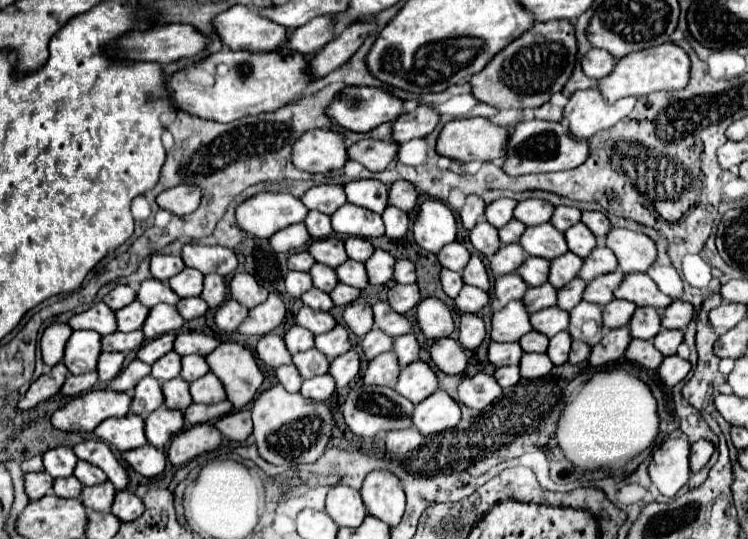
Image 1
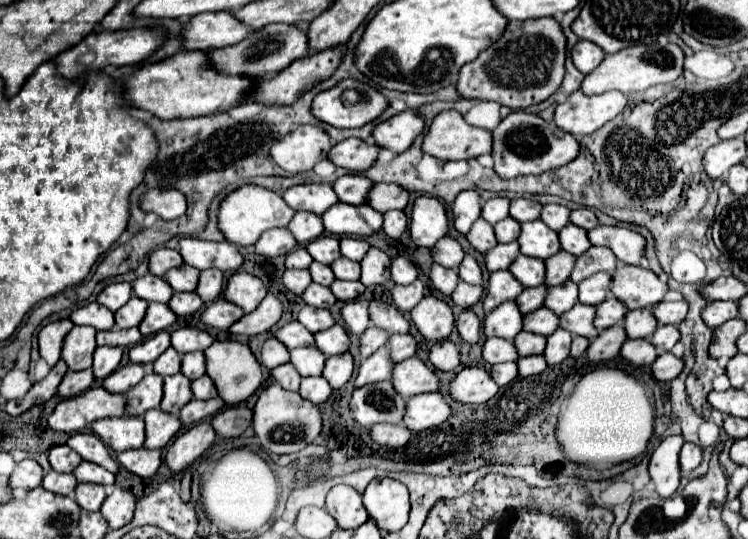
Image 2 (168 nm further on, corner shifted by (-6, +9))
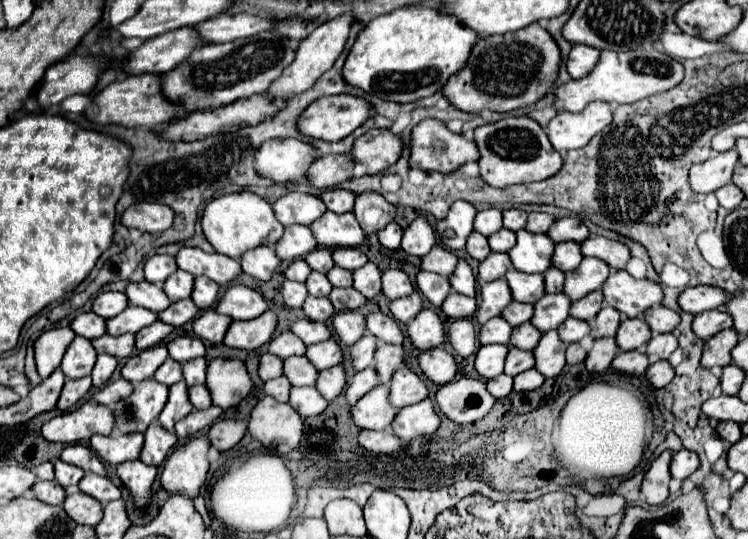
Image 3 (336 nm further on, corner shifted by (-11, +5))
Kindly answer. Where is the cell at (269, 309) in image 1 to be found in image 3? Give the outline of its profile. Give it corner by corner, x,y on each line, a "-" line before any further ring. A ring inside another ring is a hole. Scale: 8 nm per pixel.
267,310
255,320
247,322
233,322
225,334
223,344
229,348
239,348
239,350
257,350
259,346
267,344
275,332
277,326
277,316
275,312

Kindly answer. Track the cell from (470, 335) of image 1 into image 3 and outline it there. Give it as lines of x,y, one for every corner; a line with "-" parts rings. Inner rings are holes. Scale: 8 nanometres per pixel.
467,318
451,322
451,326
447,330
447,340
459,356
473,354
477,350
477,346
475,346
475,324

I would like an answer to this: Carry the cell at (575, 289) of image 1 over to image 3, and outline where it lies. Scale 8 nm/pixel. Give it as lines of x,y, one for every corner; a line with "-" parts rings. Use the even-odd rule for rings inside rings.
563,292
561,294
545,294
533,306
535,312
533,312
531,324
535,328
539,328
541,334
545,334
549,330
555,330
569,316
569,306
571,306
571,302

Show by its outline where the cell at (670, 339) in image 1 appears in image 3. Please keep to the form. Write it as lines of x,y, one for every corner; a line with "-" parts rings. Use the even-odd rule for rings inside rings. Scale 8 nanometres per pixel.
655,334
649,342
647,342
647,356
659,358
659,360
667,360
669,354
677,348
677,338
673,334

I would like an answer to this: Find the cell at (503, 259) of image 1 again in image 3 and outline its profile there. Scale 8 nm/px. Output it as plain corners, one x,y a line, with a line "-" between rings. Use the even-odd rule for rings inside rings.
489,254
481,264
479,264
479,282
491,282
497,278
503,278
505,272
511,268
511,260
507,254

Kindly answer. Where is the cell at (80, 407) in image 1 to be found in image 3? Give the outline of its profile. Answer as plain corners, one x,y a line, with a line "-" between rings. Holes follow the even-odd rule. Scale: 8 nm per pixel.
83,402
77,410
55,416
45,422
41,428
41,436
49,442
61,444
83,444
93,434
111,434
113,432
113,414
107,406
95,402

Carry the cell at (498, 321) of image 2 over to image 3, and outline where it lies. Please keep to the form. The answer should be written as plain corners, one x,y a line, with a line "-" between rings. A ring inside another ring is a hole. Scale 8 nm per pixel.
491,318
487,324
481,326
479,330
479,342
481,344
507,344
511,336
511,326
501,318

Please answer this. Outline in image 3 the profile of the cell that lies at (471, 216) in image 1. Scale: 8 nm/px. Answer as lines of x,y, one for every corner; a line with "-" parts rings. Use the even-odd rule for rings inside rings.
457,200
447,216
443,220
437,222
437,232
441,238
441,244
447,250
463,250
465,248
465,240
467,236
473,232
473,220
475,220
475,206
465,202
465,200

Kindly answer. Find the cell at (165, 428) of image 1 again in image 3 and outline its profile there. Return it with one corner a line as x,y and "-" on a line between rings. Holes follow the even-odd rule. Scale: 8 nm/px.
151,422
149,428
145,430
145,444
141,450
141,462
149,464
149,466
163,464
163,460
167,458
167,454
175,446
175,442
177,442
175,434
167,432
157,422

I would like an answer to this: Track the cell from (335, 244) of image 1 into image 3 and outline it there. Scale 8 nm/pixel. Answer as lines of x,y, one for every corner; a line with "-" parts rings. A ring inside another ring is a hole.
317,248
313,252
309,252
305,256
305,262
309,264
311,270
317,270
317,272
323,272
327,274
335,264
333,264
333,258
331,258
331,250
329,248

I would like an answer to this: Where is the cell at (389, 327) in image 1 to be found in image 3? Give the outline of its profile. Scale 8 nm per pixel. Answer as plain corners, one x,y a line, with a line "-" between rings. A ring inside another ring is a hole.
373,312
367,316
367,330
381,342
387,344
401,344
403,342
403,332
391,316
385,316
383,312

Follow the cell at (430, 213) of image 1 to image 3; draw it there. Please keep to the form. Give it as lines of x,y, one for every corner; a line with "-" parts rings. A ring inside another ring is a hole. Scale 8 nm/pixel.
417,218
405,232
401,240
401,250
405,250
411,256
425,256
435,246
435,234
433,228
425,218

